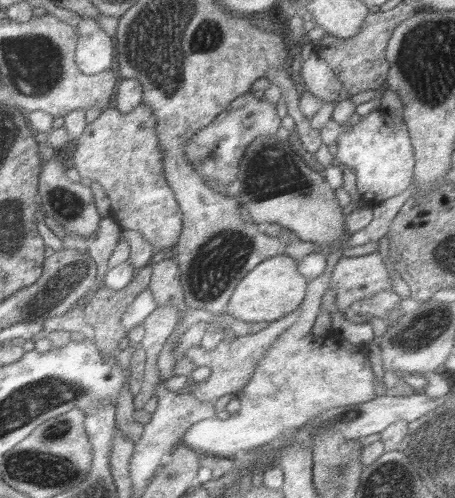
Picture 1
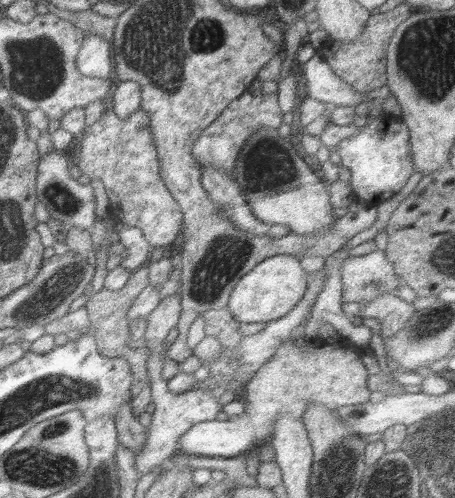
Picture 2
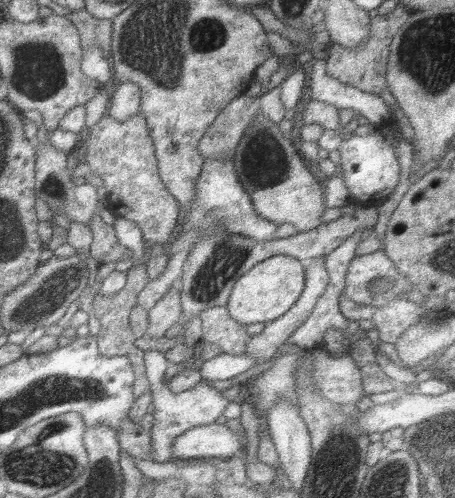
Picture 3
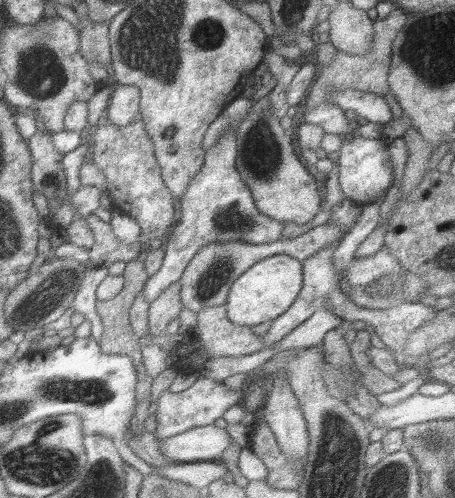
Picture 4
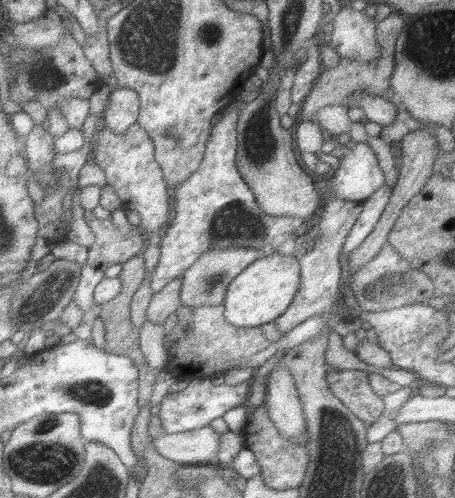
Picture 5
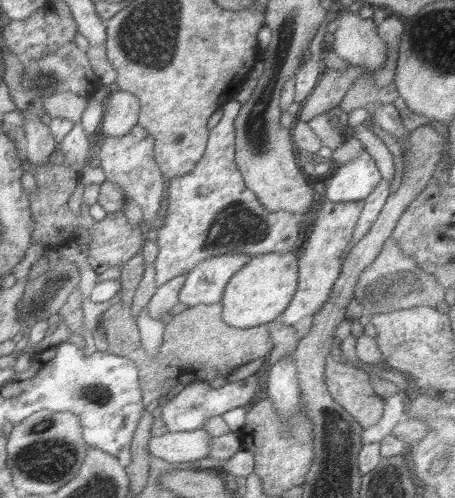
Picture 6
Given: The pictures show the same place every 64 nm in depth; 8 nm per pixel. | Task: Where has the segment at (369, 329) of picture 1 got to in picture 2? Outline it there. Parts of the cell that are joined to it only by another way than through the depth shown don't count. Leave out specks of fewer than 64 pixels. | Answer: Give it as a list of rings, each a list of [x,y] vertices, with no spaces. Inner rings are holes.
[[[341,250],[341,252],[335,252],[331,264],[327,264],[331,278],[317,298],[313,318],[305,330],[305,336],[307,336],[307,340],[309,338],[315,340],[315,338],[319,338],[317,330],[321,330],[323,324],[331,324],[347,344],[357,346],[357,348],[365,348],[371,342],[371,336],[373,336],[371,330],[365,326],[353,326],[349,322],[349,316],[343,310],[343,304],[341,304],[341,298],[343,298],[341,266],[343,266],[345,258],[347,258],[347,250]]]

